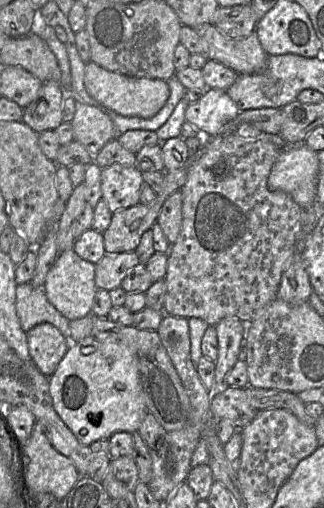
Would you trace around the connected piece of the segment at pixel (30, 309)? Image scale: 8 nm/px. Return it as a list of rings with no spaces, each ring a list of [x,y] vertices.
[[[31,282],[18,284],[16,311],[21,327],[26,333],[36,325],[48,322],[57,327],[67,340],[70,340],[70,320],[51,304],[44,287],[37,287]]]

